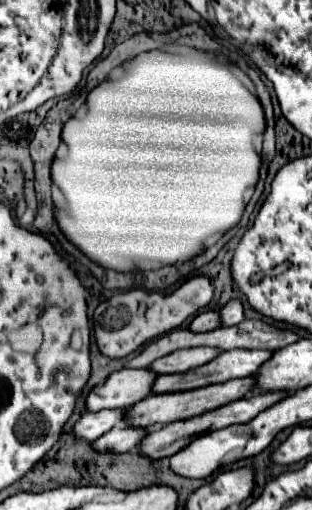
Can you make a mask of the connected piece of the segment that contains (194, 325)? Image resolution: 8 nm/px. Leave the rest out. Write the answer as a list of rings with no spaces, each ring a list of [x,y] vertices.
[[[206,311],[194,317],[194,321],[190,323],[192,331],[212,331],[220,327],[220,313],[218,311]]]

